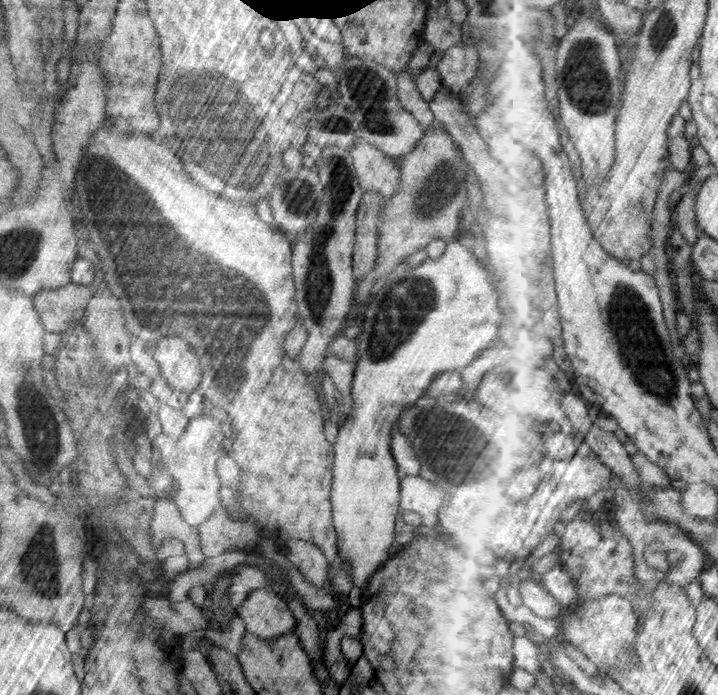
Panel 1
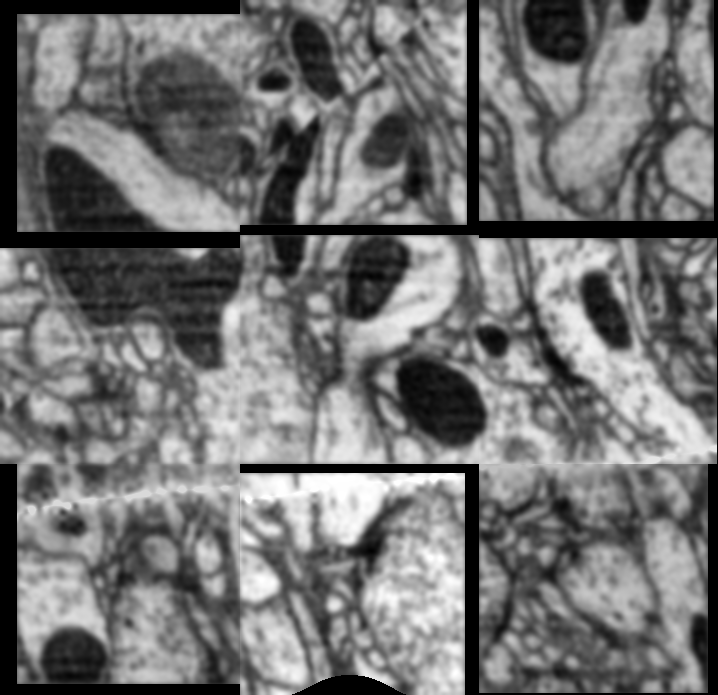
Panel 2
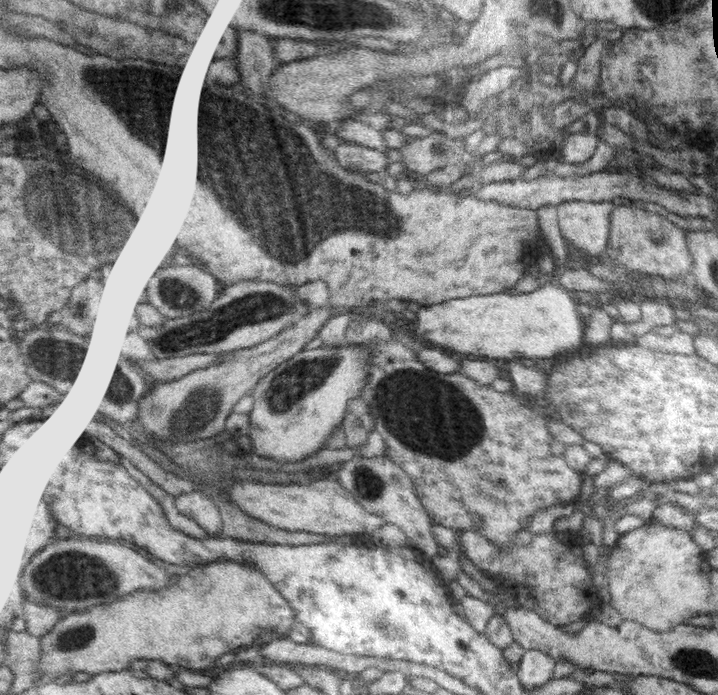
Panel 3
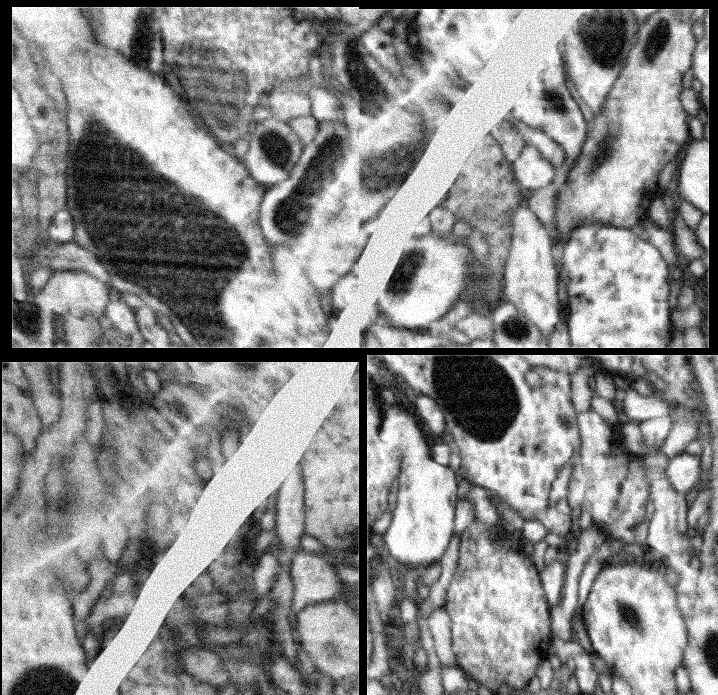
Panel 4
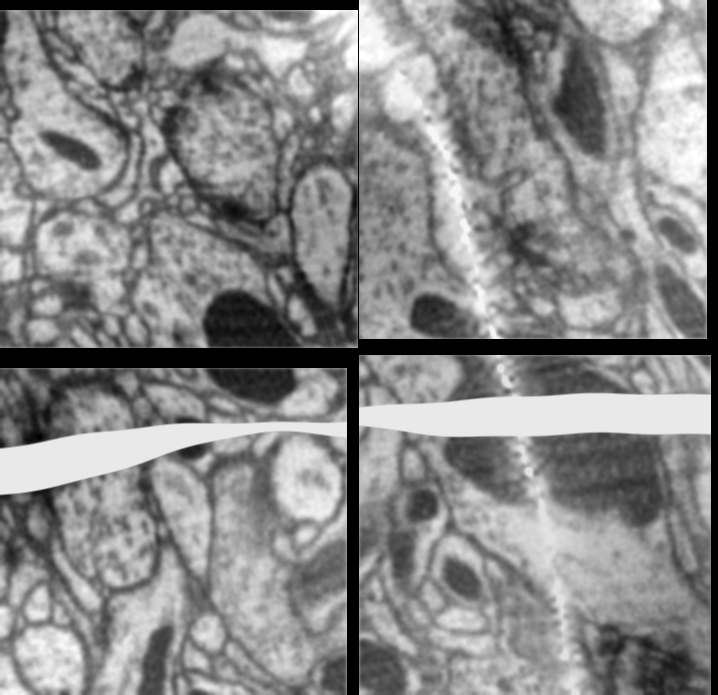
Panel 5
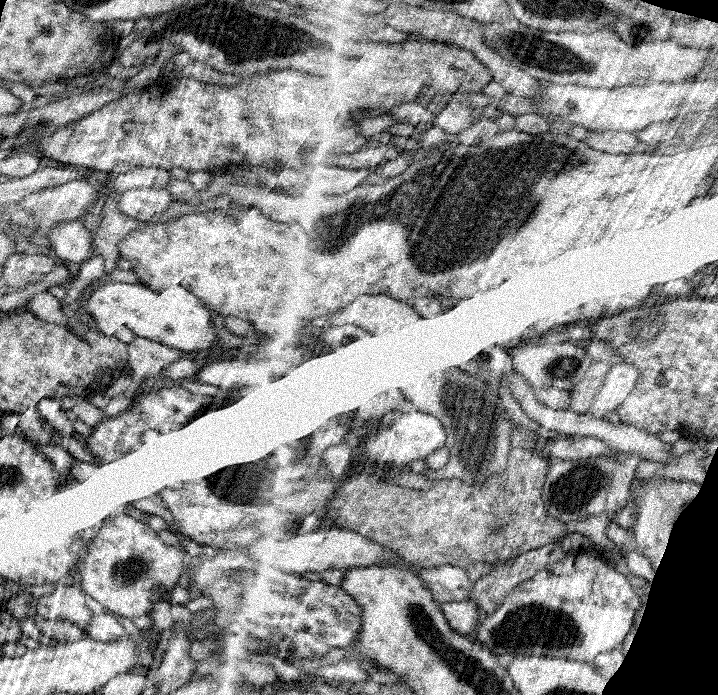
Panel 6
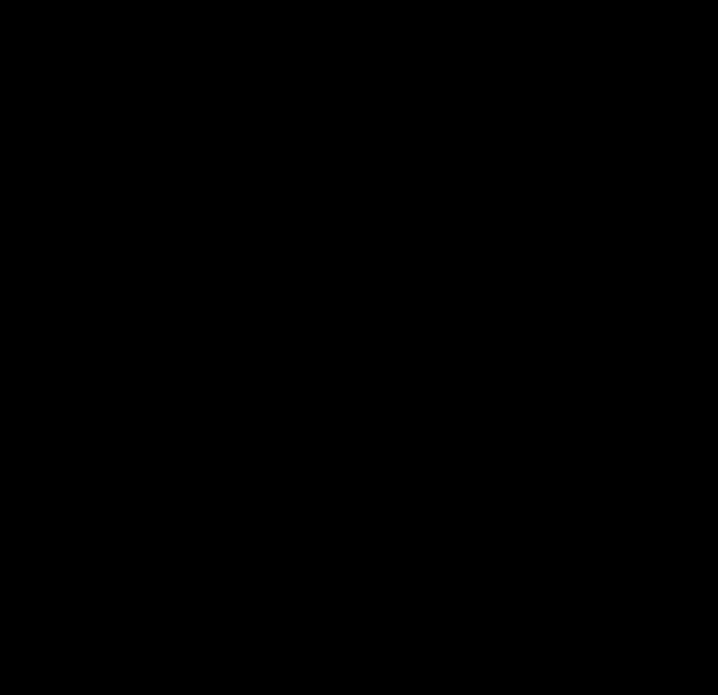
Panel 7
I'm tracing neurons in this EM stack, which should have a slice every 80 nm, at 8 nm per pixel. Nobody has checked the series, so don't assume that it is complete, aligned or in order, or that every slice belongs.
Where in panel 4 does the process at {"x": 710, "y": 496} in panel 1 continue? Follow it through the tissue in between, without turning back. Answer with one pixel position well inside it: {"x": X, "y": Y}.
{"x": 685, "y": 471}

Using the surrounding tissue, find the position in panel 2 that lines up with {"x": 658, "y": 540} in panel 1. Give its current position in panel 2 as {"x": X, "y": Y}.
{"x": 645, "y": 483}

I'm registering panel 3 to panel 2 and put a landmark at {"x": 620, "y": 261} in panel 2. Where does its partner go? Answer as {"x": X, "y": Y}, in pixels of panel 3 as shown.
{"x": 335, "y": 649}

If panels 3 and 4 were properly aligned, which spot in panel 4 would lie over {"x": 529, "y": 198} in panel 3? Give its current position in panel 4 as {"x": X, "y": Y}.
{"x": 296, "y": 529}

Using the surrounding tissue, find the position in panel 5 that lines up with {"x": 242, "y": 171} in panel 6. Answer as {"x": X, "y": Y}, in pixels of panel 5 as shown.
{"x": 469, "y": 164}

